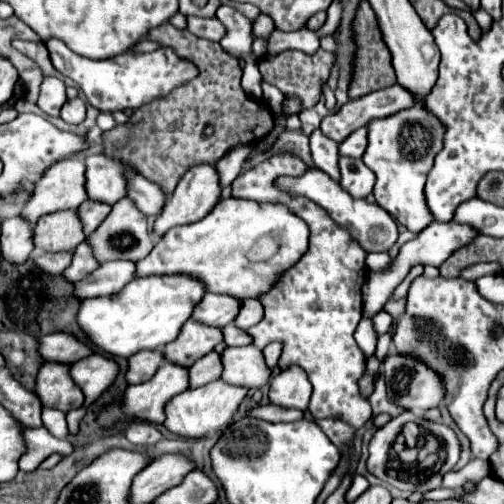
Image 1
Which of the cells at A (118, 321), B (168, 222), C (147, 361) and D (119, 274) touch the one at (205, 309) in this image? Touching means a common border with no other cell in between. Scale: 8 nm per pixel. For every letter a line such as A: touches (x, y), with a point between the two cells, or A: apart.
A: touches (196, 304)
B: apart
C: apart
D: apart

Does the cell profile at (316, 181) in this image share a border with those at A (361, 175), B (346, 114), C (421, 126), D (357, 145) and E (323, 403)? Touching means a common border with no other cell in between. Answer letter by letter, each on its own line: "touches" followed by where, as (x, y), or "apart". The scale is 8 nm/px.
A: touches (349, 193)
B: apart
C: touches (387, 212)
D: apart
E: touches (318, 205)

